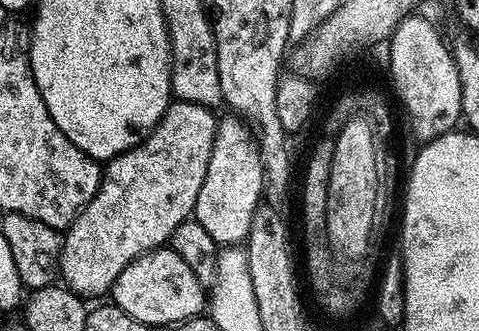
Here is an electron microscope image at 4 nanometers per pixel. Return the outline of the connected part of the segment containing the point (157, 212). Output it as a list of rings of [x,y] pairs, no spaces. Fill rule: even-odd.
[[[183,102],[169,103],[167,110],[164,112],[162,119],[157,122],[155,128],[141,139],[136,147],[129,149],[128,152],[122,152],[115,156],[114,159],[107,161],[106,167],[103,169],[103,179],[100,181],[100,188],[96,191],[93,198],[83,210],[76,216],[76,221],[70,225],[63,233],[62,247],[60,250],[60,267],[58,276],[61,281],[71,291],[75,292],[81,298],[89,298],[88,296],[100,296],[111,289],[112,284],[118,278],[118,274],[122,274],[122,270],[130,262],[134,262],[137,258],[146,252],[151,252],[153,248],[165,247],[171,241],[174,234],[174,226],[178,226],[178,222],[189,219],[195,210],[195,203],[198,202],[198,192],[202,188],[203,179],[206,176],[207,166],[210,163],[210,154],[214,146],[214,138],[216,137],[217,117],[214,115],[213,109],[203,108],[200,104],[186,104]]]

